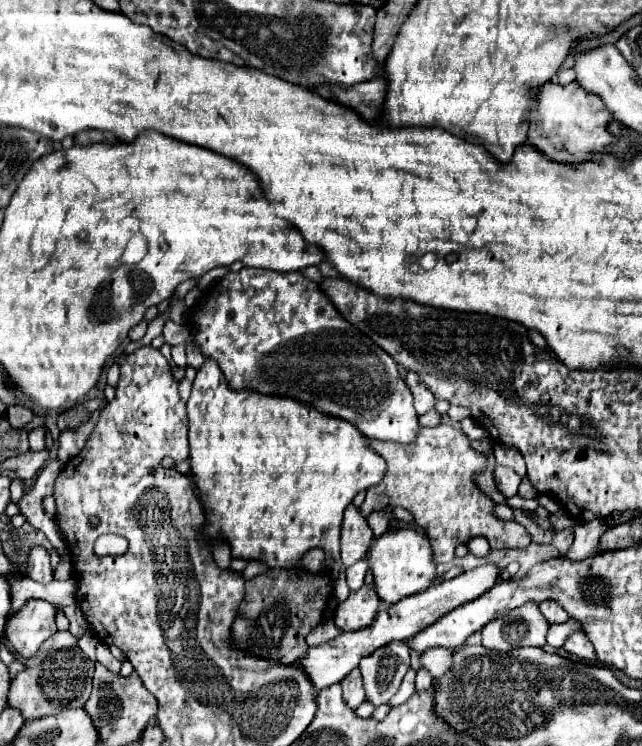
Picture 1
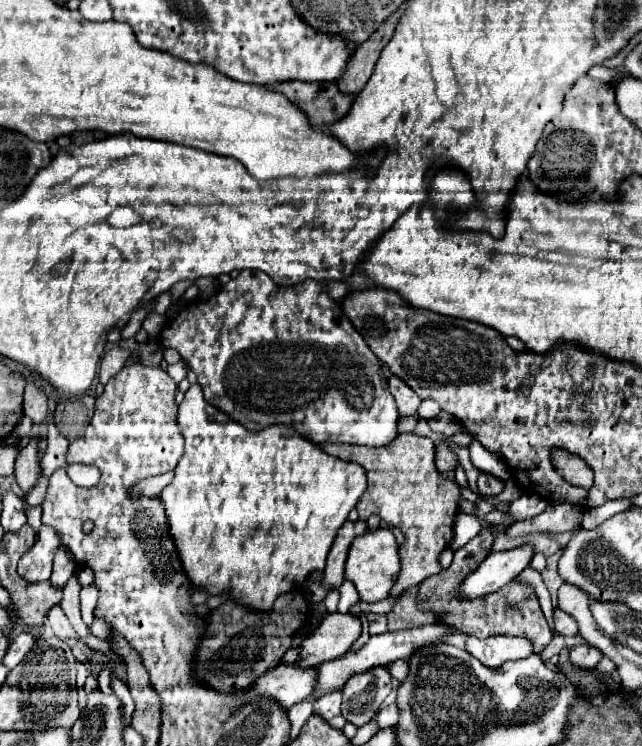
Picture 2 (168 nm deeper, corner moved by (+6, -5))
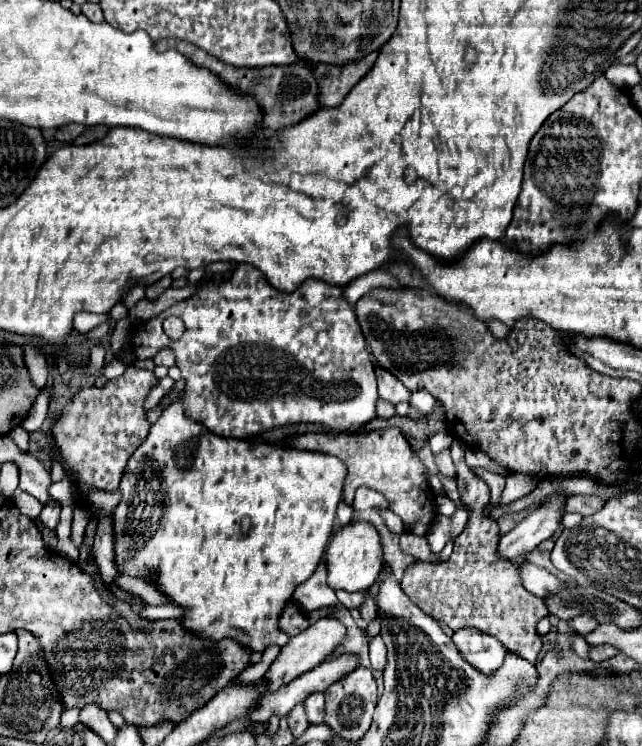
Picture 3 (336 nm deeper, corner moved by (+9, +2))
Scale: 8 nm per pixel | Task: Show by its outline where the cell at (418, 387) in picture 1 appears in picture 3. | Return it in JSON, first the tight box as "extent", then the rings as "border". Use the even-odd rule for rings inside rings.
{"extent":[376,366,410,404],"border":[[[376,366],[376,380],[378,380],[378,396],[398,404],[398,402],[408,402],[410,400],[410,392],[404,388],[404,384],[394,378],[388,370]]]}

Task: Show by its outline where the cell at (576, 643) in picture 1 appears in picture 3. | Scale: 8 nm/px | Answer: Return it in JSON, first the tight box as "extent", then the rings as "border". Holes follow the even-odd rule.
{"extent":[590,646,618,662],"border":[[[596,646],[590,650],[590,660],[592,662],[604,662],[604,660],[610,660],[612,656],[616,656],[618,650],[614,646]]]}

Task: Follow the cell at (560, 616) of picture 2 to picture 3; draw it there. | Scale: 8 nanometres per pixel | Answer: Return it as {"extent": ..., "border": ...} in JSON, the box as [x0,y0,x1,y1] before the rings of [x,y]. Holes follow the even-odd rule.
{"extent":[570,614,598,636],"border":[[[582,614],[582,616],[574,618],[574,620],[570,620],[570,624],[574,626],[574,630],[576,630],[580,636],[584,636],[584,634],[590,634],[590,632],[592,632],[592,630],[598,626],[596,618],[592,618],[590,614]]]}

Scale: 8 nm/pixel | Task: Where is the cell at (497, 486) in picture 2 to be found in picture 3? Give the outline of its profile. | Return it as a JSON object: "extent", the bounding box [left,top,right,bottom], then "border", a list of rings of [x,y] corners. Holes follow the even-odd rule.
{"extent":[400,452,548,662],"border":[[[452,452],[456,464],[456,480],[462,506],[472,510],[466,528],[454,540],[454,552],[448,562],[430,564],[414,560],[400,582],[404,594],[436,622],[446,624],[452,630],[476,628],[484,634],[496,636],[504,648],[528,662],[536,662],[536,656],[542,648],[540,634],[536,632],[536,622],[548,616],[542,598],[532,596],[520,582],[518,564],[512,564],[498,556],[500,532],[496,530],[494,520],[484,520],[482,510],[490,500],[488,486],[468,470],[464,458],[458,458],[460,452]]]}

